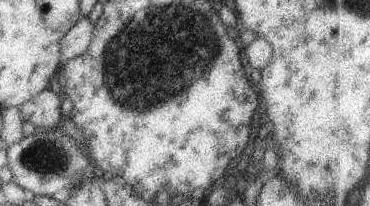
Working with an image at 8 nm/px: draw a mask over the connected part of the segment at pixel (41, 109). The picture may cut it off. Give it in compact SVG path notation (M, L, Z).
M50 88L41 91L18 109L23 121L30 121L36 129L54 129L64 120L60 97Z

